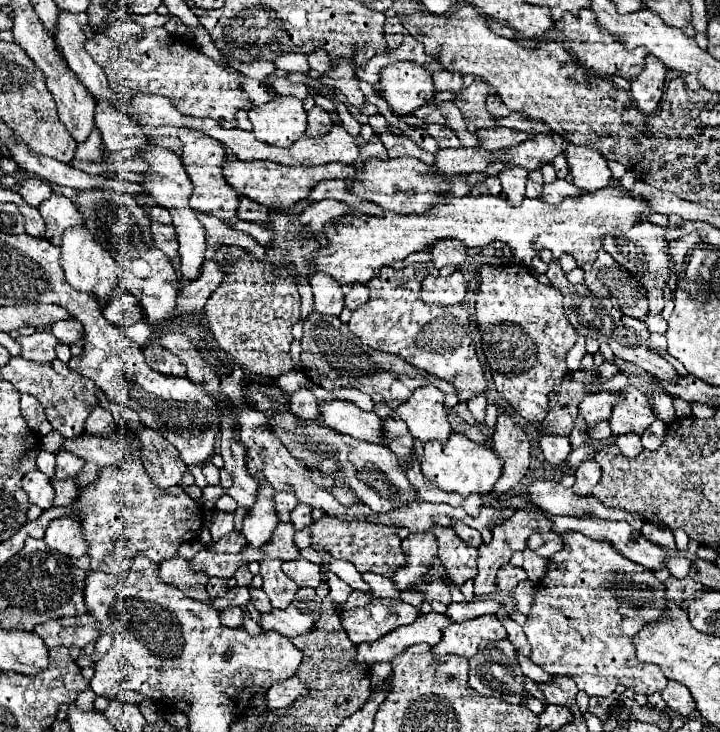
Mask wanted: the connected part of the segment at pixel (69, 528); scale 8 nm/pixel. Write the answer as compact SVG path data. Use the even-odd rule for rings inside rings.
M74 517L54 519L46 529L44 541L50 549L56 549L68 557L82 557L88 553L80 523Z

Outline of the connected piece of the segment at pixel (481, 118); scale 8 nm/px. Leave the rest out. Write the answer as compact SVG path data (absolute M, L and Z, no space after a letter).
M476 79L470 87L464 87L458 93L458 99L454 101L458 105L458 109L462 111L462 115L466 119L466 127L470 133L474 133L474 129L496 127L496 119L486 109L488 94L482 94L482 87L484 87L482 81Z

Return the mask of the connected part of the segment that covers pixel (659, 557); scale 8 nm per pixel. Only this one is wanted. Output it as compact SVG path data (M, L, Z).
M550 517L552 529L556 533L564 531L580 531L592 539L606 539L610 541L624 557L630 561L648 567L648 569L662 569L666 567L668 551L660 545L650 543L640 535L640 531L632 529L626 521L602 521L596 517L578 519L578 517Z

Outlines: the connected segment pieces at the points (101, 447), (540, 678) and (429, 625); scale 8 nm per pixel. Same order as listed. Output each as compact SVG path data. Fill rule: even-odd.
M86 433L86 435L74 437L74 439L64 439L62 449L74 451L74 455L78 455L86 461L86 465L76 475L78 487L84 487L86 483L96 479L100 467L122 465L124 459L128 459L132 455L140 455L138 439L132 443L132 447L136 447L136 449L128 449L128 447L130 447L130 443L126 443L124 437L110 435L110 437L102 439L102 437L92 437Z
M518 653L518 661L520 661L520 665L522 665L522 673L524 673L528 679L532 679L532 681L536 681L536 683L550 683L550 681L554 679L550 673L546 673L544 669L540 669L536 663L532 663L528 657L524 657L524 655L520 655L520 653Z
M426 613L420 615L418 621L410 625L402 625L384 637L380 637L374 643L360 643L356 645L356 655L354 663L372 667L376 663L392 663L398 655L402 655L408 647L426 643L426 645L436 645L442 637L442 631L450 625L450 617L442 613Z

